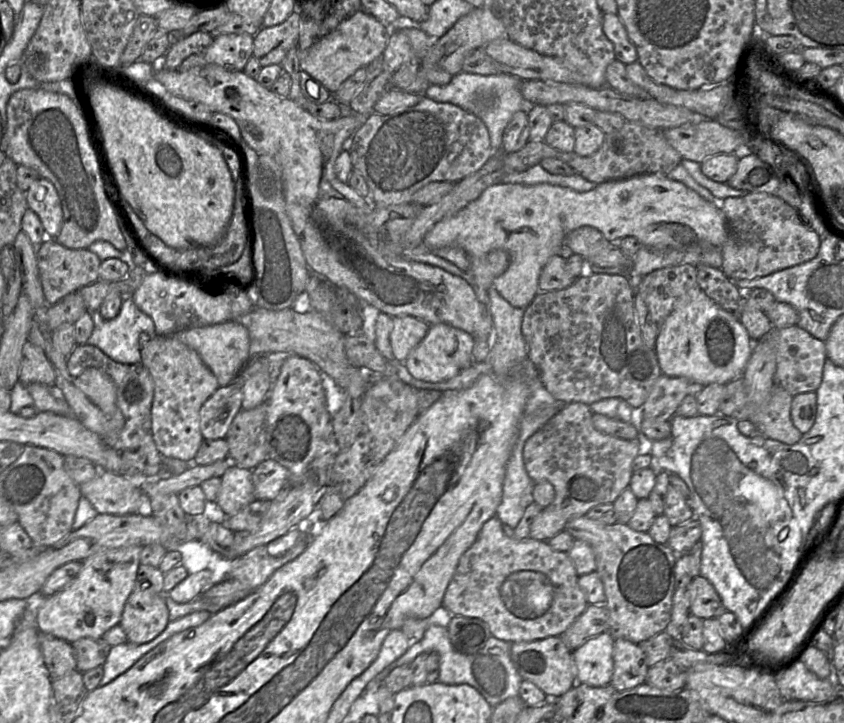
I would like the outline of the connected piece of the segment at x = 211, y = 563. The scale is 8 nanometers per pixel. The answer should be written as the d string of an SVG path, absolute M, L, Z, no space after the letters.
M202 541L183 542L176 550L182 555L181 564L186 568L188 575L204 569L212 571L210 585L225 580L231 571L232 559L222 557Z

